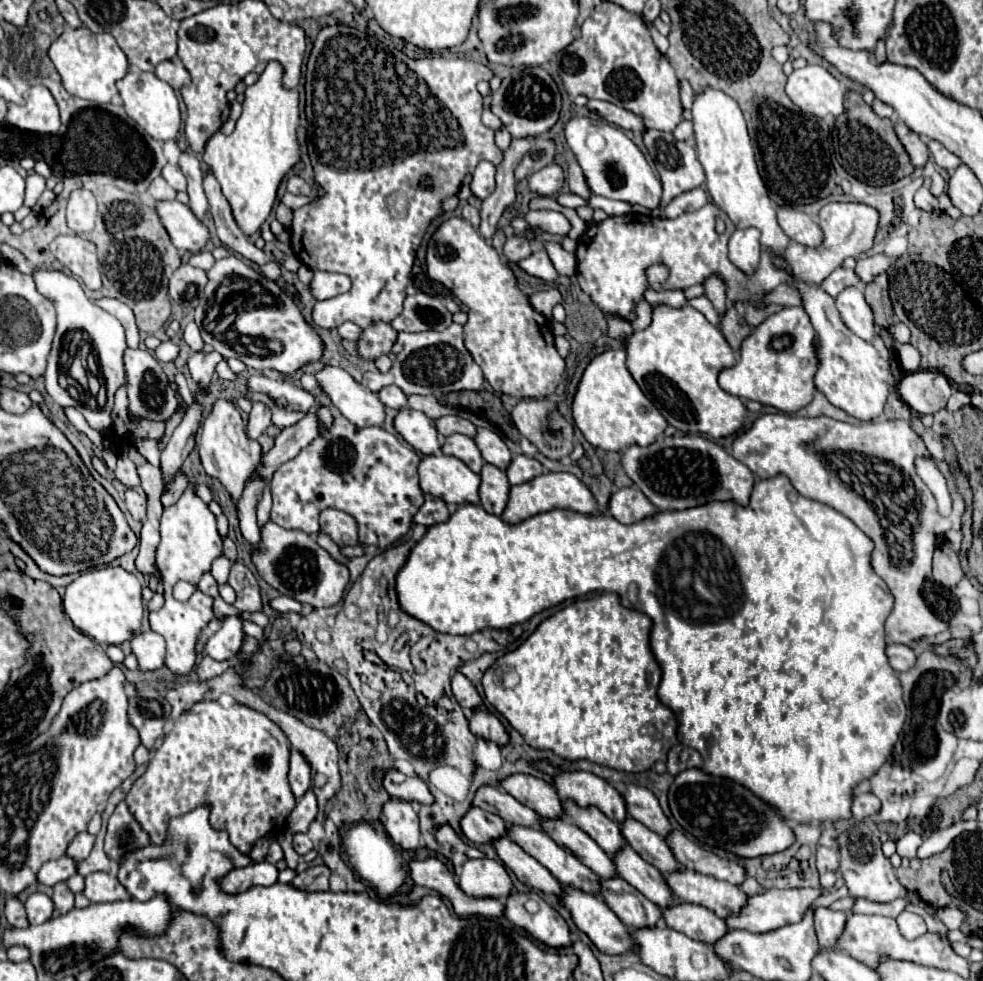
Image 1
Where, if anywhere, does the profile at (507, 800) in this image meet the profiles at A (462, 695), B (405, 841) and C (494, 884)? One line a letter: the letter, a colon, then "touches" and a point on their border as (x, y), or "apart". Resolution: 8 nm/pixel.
A: apart
B: apart
C: apart

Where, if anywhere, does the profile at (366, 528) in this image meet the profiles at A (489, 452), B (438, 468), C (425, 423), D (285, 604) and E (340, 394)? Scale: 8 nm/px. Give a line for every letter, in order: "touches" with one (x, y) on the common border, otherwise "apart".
A: apart
B: touches (419, 477)
C: touches (415, 450)
D: apart
E: touches (356, 424)

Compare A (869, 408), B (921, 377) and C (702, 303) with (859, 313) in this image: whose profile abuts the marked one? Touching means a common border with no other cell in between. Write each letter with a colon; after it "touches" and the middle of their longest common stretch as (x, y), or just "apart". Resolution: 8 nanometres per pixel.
A: touches (846, 324)
B: apart
C: apart

